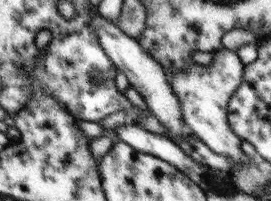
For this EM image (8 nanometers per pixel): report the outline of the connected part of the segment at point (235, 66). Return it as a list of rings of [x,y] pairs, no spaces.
[[[220,46],[212,52],[213,60],[209,65],[195,64],[187,67],[185,72],[167,73],[169,83],[173,87],[173,93],[177,95],[181,103],[181,113],[183,113],[183,123],[187,130],[197,136],[211,152],[232,160],[236,165],[245,165],[253,161],[250,160],[241,150],[242,140],[233,133],[233,129],[228,124],[228,105],[231,96],[243,81],[244,64],[241,62],[236,51]]]

